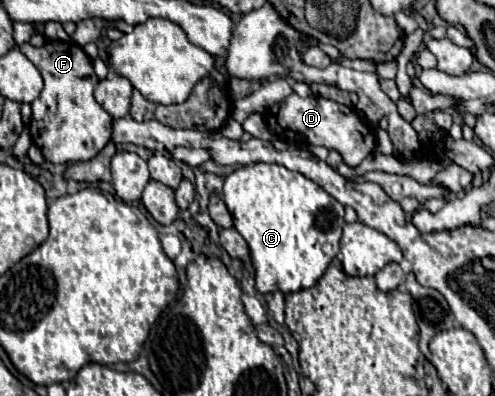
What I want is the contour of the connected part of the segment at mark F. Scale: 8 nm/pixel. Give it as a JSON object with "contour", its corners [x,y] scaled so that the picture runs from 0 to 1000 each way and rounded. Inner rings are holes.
{"contour":[[[93,106],[85,121],[44,111],[36,121],[89,197],[89,227],[65,258],[61,333],[69,364],[105,414],[137,414],[190,399],[226,348],[226,298],[190,253],[190,217],[198,197],[190,187],[186,152],[158,111],[137,106]]]}

